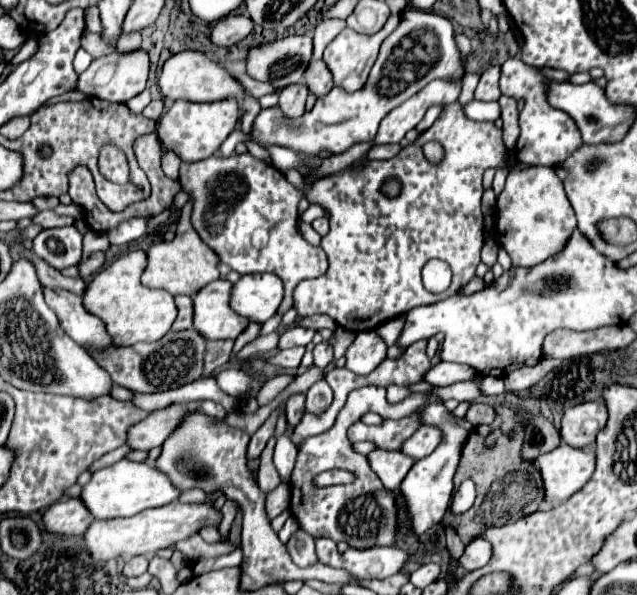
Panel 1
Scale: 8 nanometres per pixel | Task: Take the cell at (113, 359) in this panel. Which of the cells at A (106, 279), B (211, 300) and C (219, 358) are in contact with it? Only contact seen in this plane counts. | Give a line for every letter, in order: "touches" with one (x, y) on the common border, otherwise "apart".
A: touches (144, 342)
B: touches (200, 333)
C: touches (204, 356)

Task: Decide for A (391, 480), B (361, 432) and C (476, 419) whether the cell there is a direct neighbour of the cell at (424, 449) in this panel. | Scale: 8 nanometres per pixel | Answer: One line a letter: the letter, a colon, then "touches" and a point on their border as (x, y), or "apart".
A: touches (408, 455)
B: touches (408, 438)
C: apart

